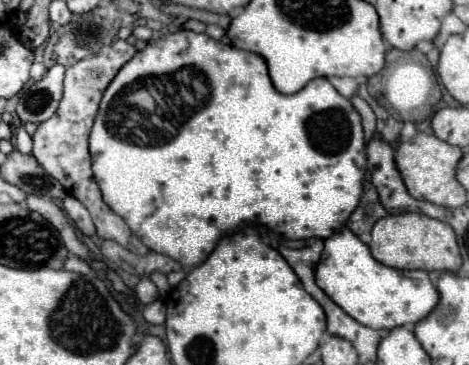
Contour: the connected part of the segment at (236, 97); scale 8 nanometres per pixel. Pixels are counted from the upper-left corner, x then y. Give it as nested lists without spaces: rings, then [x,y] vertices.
[[[188,29],[150,41],[118,71],[118,75],[108,85],[100,101],[100,109],[90,133],[90,155],[92,155],[92,171],[96,183],[100,185],[104,203],[126,221],[132,233],[140,237],[148,249],[168,255],[184,267],[200,265],[212,253],[216,243],[230,229],[234,229],[244,221],[256,221],[268,225],[272,231],[288,239],[310,239],[310,237],[328,239],[334,231],[340,231],[344,227],[346,219],[350,217],[350,211],[358,207],[358,199],[362,197],[362,187],[364,187],[362,185],[364,173],[366,173],[366,141],[364,141],[360,115],[352,107],[350,99],[342,97],[328,79],[324,77],[312,79],[306,85],[306,89],[294,95],[278,93],[270,81],[268,67],[262,55],[236,49],[232,45],[208,37],[206,33],[194,33]]]

